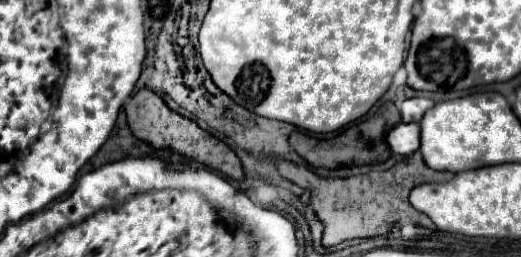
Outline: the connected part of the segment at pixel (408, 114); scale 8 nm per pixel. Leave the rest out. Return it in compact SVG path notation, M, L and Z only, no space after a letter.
M410 98L406 102L402 102L400 106L400 112L402 112L402 122L420 122L424 112L430 110L434 106L432 100L428 98Z

